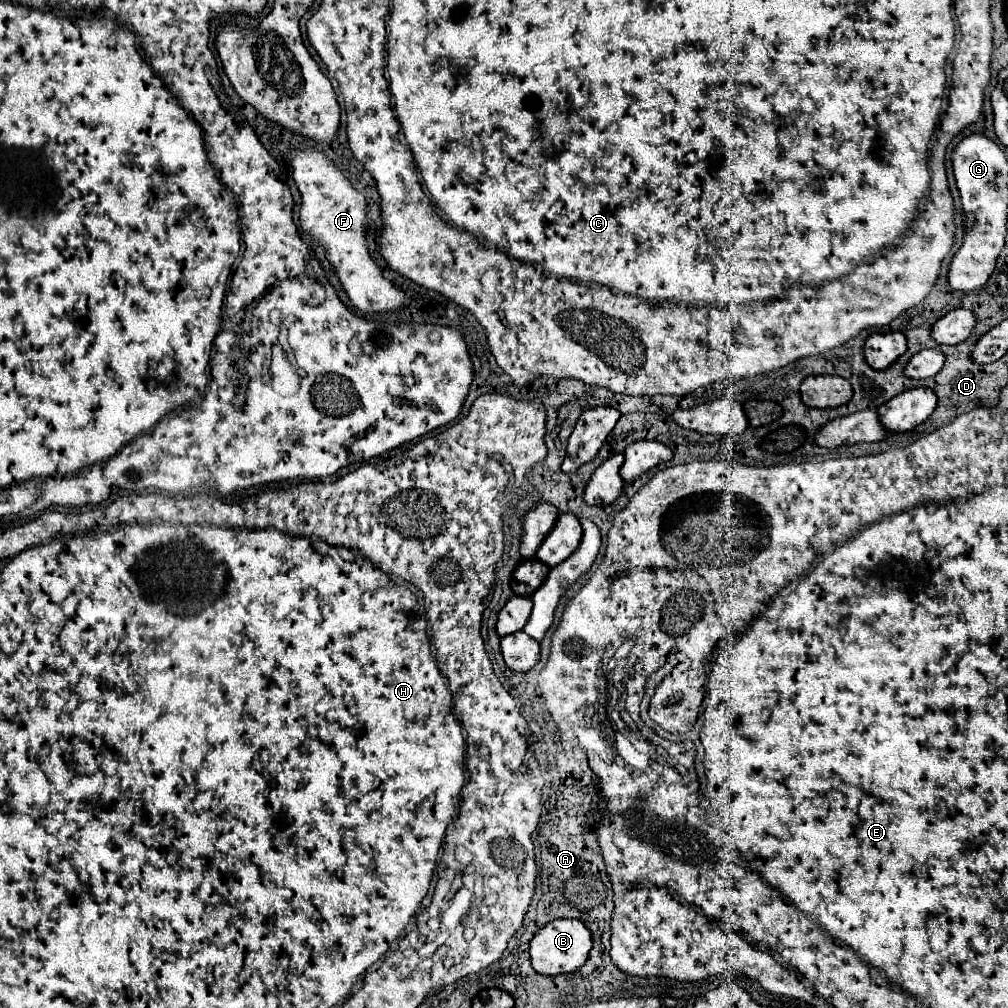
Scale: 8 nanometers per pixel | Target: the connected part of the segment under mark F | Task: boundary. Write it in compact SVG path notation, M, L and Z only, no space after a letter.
M299 146L293 150L293 178L303 196L301 204L301 228L319 244L323 244L329 262L341 280L353 308L363 316L375 316L381 312L391 312L401 308L407 296L397 290L389 280L383 278L379 266L373 262L369 248L365 244L367 226L367 202L351 182L335 168L335 164L325 158L323 152L315 148Z

